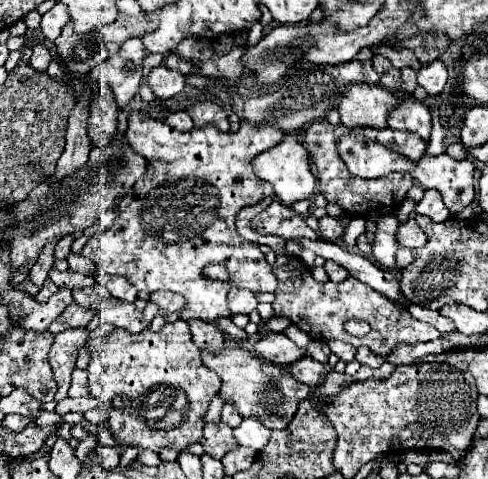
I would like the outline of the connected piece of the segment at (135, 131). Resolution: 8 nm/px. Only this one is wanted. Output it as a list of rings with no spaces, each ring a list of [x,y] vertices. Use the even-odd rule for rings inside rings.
[[[132,113],[128,119],[126,137],[134,151],[142,151],[142,155],[148,159],[148,171],[132,185],[132,191],[126,193],[118,203],[118,221],[108,231],[90,237],[80,255],[90,259],[94,267],[102,269],[104,273],[126,277],[138,291],[172,291],[182,295],[186,299],[180,315],[182,321],[200,319],[212,323],[214,319],[228,317],[230,313],[226,307],[226,295],[232,287],[244,287],[254,293],[274,293],[276,275],[266,263],[260,245],[246,241],[236,231],[236,215],[242,207],[254,205],[274,193],[268,181],[262,181],[254,175],[250,161],[262,151],[278,145],[284,139],[282,131],[274,131],[274,127],[252,127],[250,123],[242,123],[238,133],[220,133],[216,127],[202,127],[192,129],[188,133],[180,133],[168,127],[164,121],[146,119],[146,115],[142,113]],[[212,263],[226,267],[230,279],[214,281],[204,277],[204,267]]]

